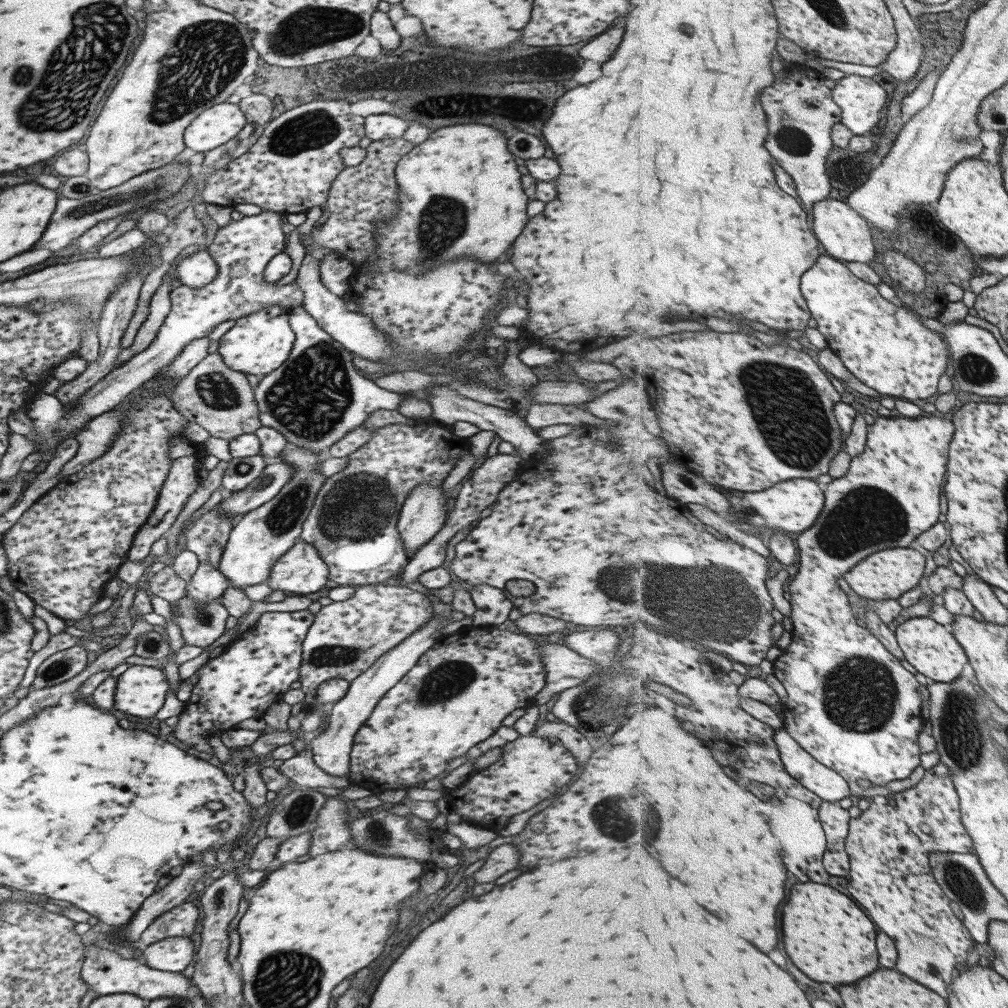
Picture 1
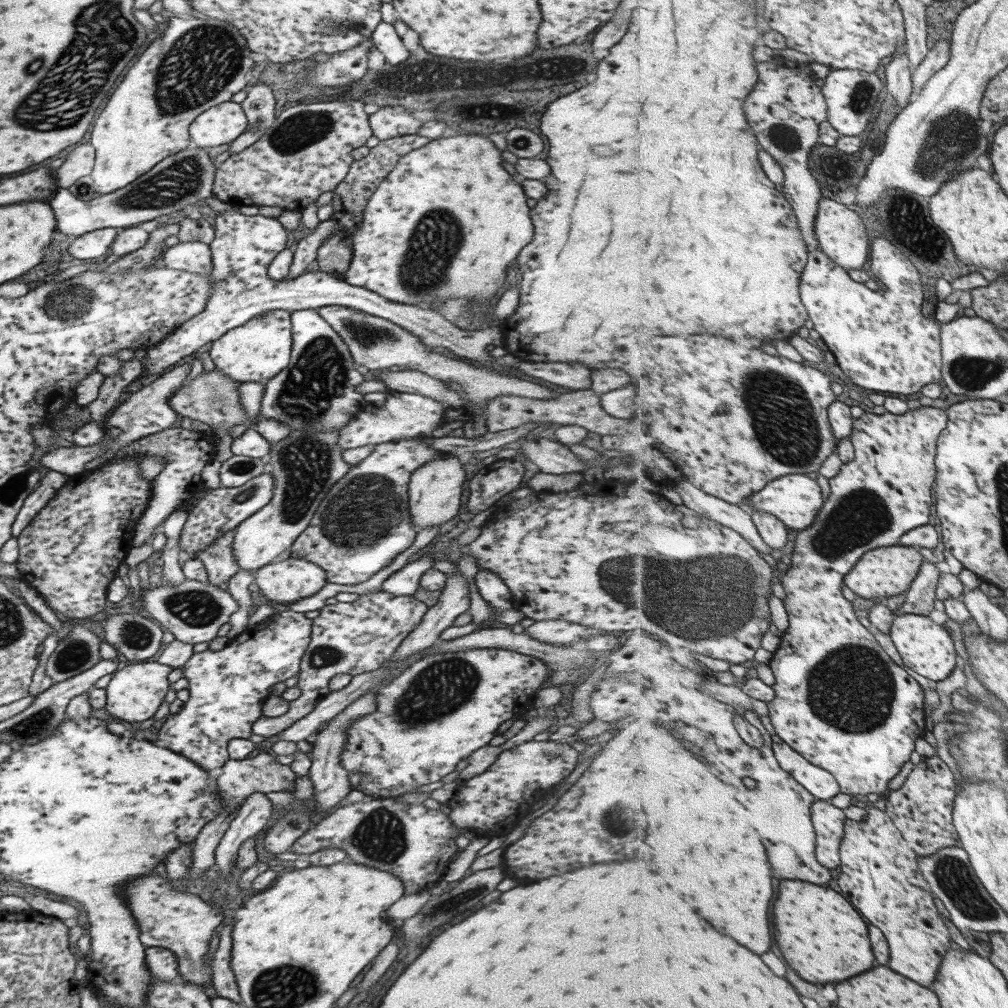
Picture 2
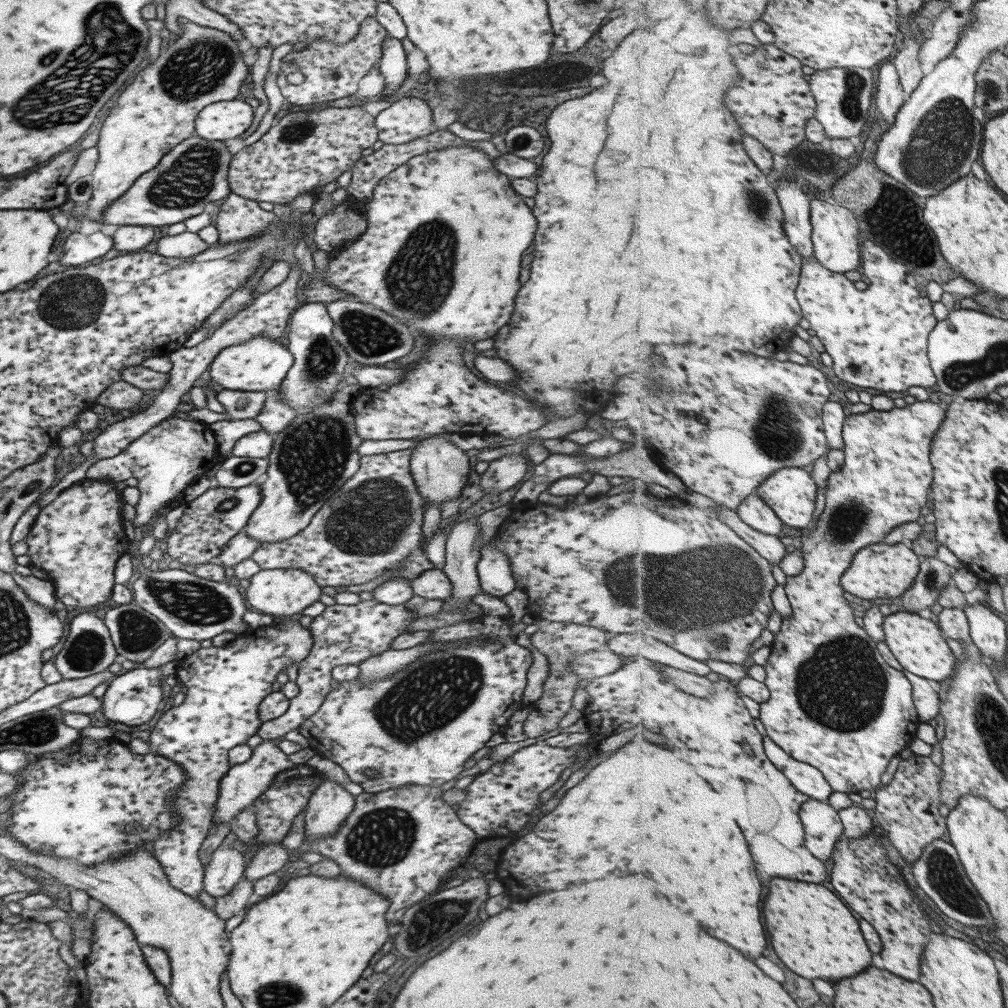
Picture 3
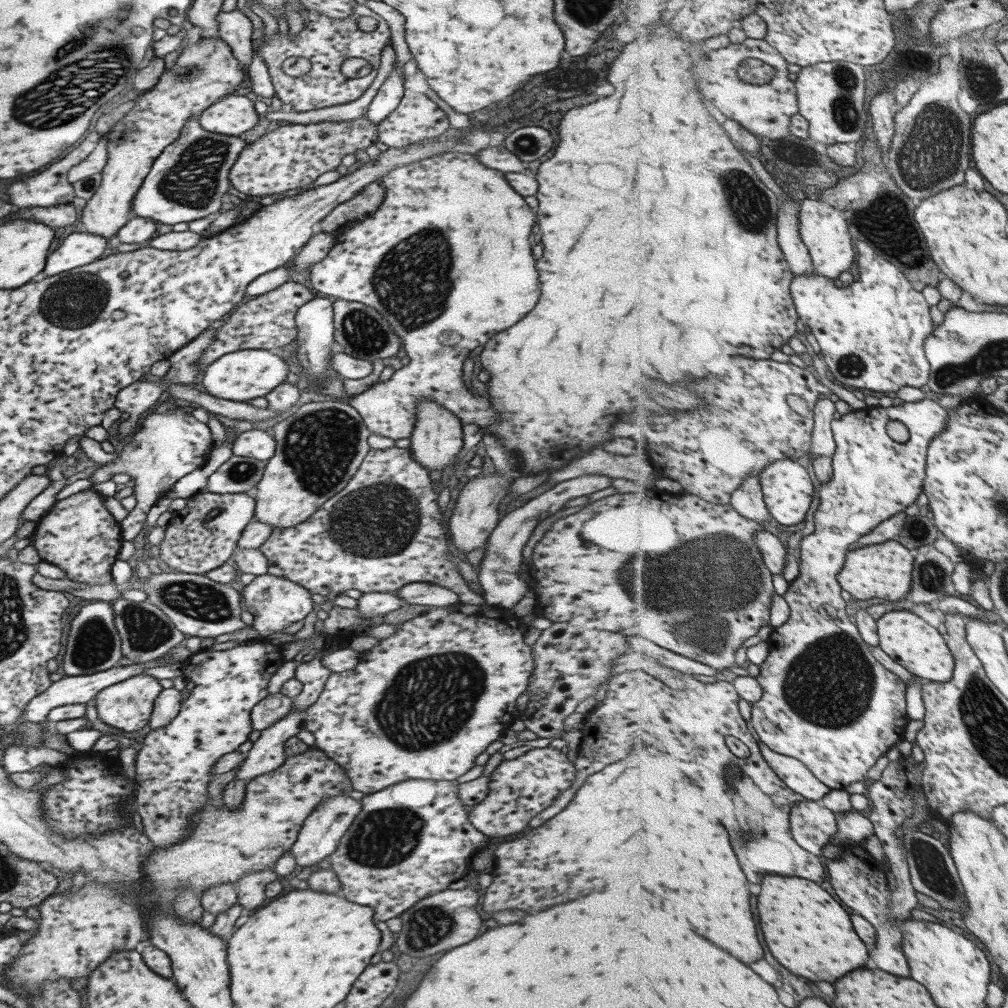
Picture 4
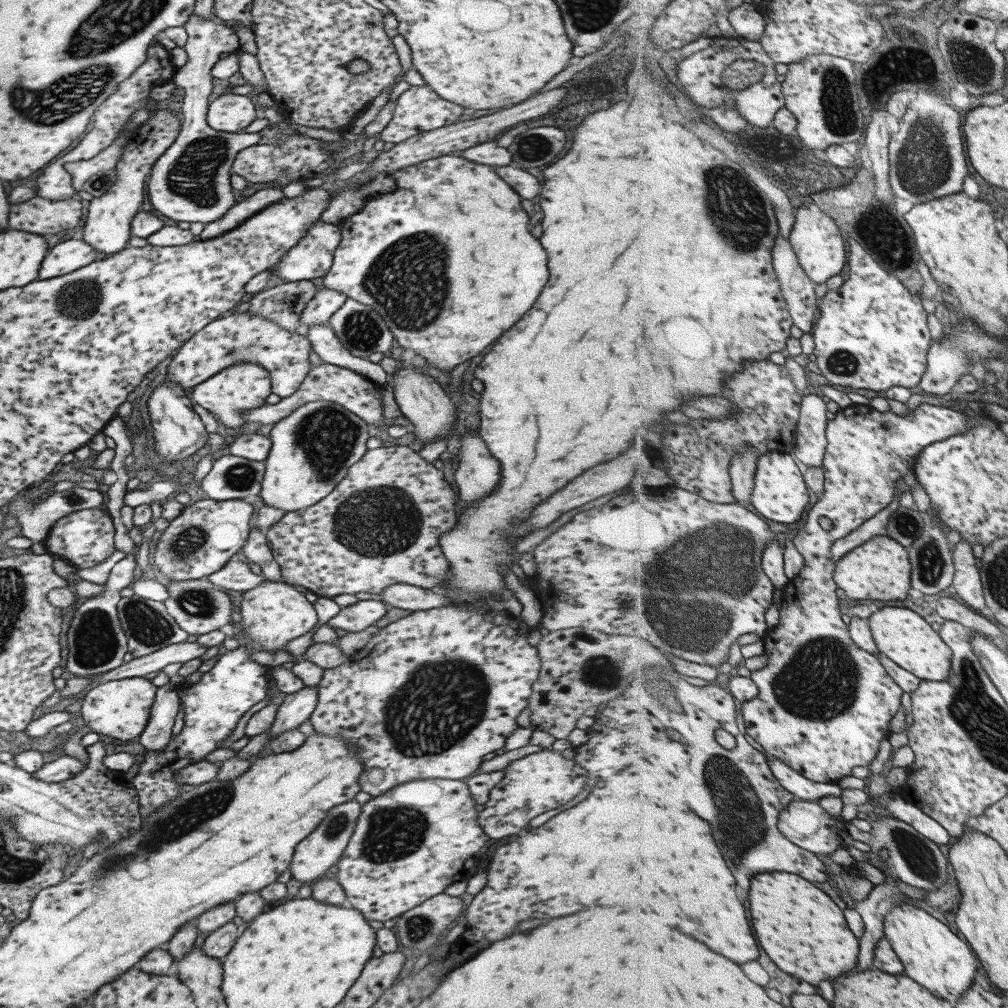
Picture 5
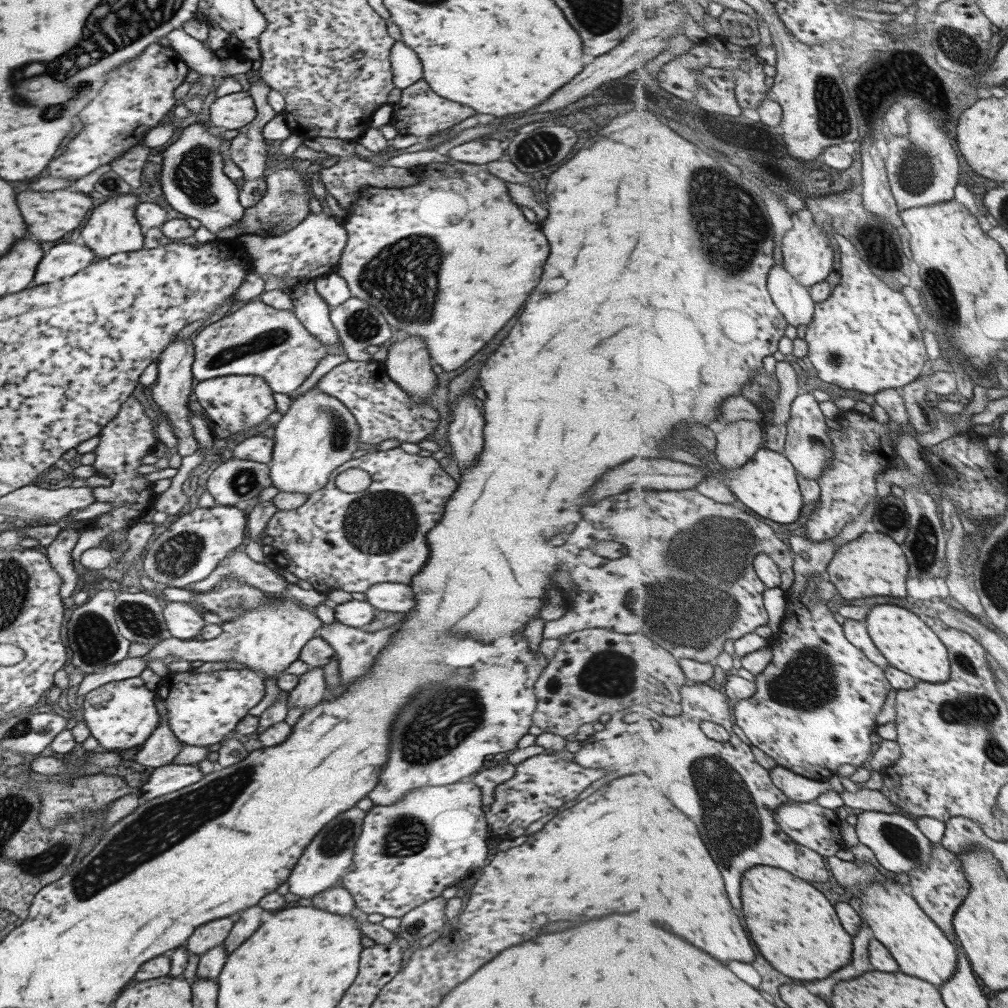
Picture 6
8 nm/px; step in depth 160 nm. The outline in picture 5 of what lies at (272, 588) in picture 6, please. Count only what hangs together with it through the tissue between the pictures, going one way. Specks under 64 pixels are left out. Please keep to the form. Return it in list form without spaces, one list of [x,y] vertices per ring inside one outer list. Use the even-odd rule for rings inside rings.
[[[228,560],[217,572],[206,576],[209,582],[218,586],[221,590],[250,591],[265,581],[259,574],[249,571],[249,567],[242,561]]]

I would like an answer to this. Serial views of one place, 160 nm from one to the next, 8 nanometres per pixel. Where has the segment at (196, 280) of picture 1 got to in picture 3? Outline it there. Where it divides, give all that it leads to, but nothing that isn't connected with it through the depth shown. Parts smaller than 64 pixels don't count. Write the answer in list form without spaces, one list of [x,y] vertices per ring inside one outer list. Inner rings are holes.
[[[184,231],[161,237],[157,241],[155,252],[165,258],[189,258],[201,254],[207,247],[208,244],[199,235]]]

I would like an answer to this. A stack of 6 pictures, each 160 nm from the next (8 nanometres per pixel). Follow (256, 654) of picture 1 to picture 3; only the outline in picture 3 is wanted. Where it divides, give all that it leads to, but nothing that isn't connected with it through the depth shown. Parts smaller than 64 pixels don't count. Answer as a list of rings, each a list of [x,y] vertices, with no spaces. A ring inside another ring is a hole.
[[[289,619],[276,626],[249,629],[221,648],[199,648],[176,663],[174,675],[177,682],[185,687],[184,699],[180,705],[167,709],[159,717],[150,731],[148,743],[149,754],[163,756],[178,764],[186,776],[184,784],[180,784],[172,798],[172,811],[178,816],[178,824],[152,841],[152,855],[175,890],[197,899],[202,890],[204,875],[204,866],[197,857],[197,850],[211,826],[220,778],[230,767],[227,762],[229,750],[256,734],[261,723],[257,712],[258,704],[272,692],[271,684],[276,681],[277,674],[293,662],[303,661],[311,648],[312,637],[308,630],[302,628],[299,621]]]

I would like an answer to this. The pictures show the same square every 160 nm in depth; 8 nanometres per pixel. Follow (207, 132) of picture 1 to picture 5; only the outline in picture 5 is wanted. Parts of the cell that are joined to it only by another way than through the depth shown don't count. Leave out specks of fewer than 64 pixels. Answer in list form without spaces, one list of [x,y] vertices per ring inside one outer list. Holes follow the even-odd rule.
[[[223,93],[206,108],[205,122],[216,131],[239,133],[259,116],[248,95]]]

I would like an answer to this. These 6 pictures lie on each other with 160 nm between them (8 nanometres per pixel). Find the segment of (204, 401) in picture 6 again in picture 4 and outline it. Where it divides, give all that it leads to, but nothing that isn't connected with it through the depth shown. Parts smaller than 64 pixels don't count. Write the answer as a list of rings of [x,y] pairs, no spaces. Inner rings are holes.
[[[243,349],[219,356],[217,360],[206,366],[201,382],[203,392],[215,398],[245,403],[251,398],[264,397],[271,392],[285,380],[287,370],[289,370],[287,362],[278,356],[277,351]]]

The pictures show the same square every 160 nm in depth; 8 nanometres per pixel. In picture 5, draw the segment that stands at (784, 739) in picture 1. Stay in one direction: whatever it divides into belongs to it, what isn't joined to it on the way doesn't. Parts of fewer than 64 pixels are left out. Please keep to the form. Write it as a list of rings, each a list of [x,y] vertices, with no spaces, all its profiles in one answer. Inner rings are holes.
[[[766,754],[766,758],[779,782],[789,792],[797,796],[798,800],[818,801],[826,796],[840,797],[843,794],[841,786],[835,783],[829,784],[811,780],[809,777],[803,776],[803,773],[791,768],[791,765],[771,756],[771,754]]]

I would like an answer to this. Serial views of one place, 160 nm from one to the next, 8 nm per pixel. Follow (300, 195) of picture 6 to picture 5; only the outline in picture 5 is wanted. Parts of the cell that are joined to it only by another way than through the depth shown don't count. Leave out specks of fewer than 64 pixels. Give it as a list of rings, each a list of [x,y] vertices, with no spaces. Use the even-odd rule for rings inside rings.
[[[270,185],[258,190],[250,190],[245,194],[245,199],[229,208],[223,214],[223,218],[214,220],[204,225],[203,230],[198,234],[201,241],[221,236],[232,228],[237,228],[244,220],[253,217],[257,212],[283,200],[280,185]]]

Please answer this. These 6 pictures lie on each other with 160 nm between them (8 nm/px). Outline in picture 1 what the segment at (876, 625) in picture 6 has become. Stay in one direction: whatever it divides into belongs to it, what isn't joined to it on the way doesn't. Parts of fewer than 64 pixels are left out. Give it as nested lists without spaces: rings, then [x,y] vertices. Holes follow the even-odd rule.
[[[916,617],[903,622],[895,630],[900,648],[906,660],[921,674],[934,682],[955,683],[961,676],[963,668],[970,662],[968,654],[958,642],[950,627],[938,624],[930,617]]]

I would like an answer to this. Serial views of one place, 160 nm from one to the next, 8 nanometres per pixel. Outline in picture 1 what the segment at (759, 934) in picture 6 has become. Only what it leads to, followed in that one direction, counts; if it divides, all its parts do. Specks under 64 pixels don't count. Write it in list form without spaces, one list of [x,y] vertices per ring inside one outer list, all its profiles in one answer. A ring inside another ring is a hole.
[[[797,884],[791,890],[791,900],[783,908],[783,934],[785,948],[793,962],[813,980],[829,984],[851,984],[879,970],[879,952],[877,952],[877,926],[867,918],[867,914],[843,892],[825,886],[825,884]]]

